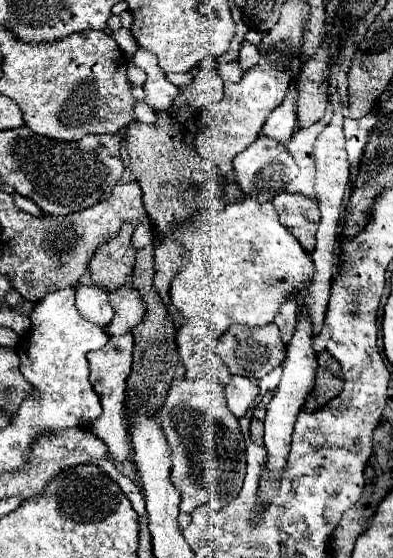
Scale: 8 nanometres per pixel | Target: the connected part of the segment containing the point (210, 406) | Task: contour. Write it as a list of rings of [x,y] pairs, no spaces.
[[[216,375],[172,381],[160,409],[162,429],[172,449],[172,483],[182,493],[180,511],[192,513],[200,503],[217,511],[238,497],[244,481],[244,437],[238,419],[226,407],[224,385]]]

